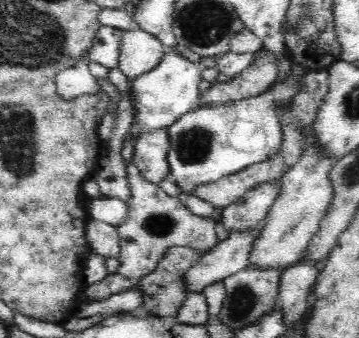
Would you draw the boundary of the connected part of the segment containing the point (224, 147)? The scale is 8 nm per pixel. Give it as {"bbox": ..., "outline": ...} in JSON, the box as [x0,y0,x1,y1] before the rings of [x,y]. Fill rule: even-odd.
{"bbox":[167,63,309,194],"outline":[[[292,63],[290,73],[261,94],[217,103],[217,106],[200,106],[175,120],[167,129],[170,142],[168,159],[170,178],[181,193],[188,194],[188,190],[198,184],[215,182],[283,153],[282,117],[284,111],[293,110],[295,96],[303,92],[303,78],[309,70],[301,63]]]}

